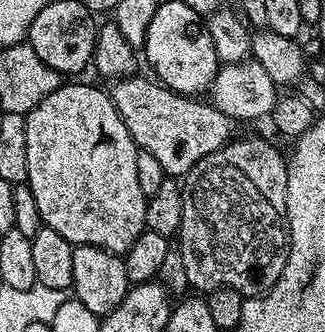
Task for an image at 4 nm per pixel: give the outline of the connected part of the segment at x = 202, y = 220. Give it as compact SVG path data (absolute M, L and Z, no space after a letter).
M241 137L224 145L219 151L215 151L211 155L207 155L203 159L199 159L199 163L195 163L195 167L191 167L191 171L185 174L183 184L181 185L181 194L183 195L183 219L181 220L181 231L179 234L179 252L183 259L183 267L185 274L189 280L190 286L197 291L212 291L215 289L234 289L241 293L242 298L260 297L262 293L266 293L272 285L276 284L281 272L285 267L286 261L289 259L290 250L290 222L287 215L287 168L286 158L281 158L281 153L269 141L264 141L261 137Z

